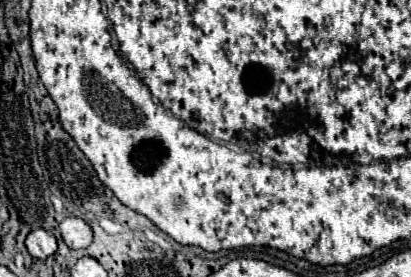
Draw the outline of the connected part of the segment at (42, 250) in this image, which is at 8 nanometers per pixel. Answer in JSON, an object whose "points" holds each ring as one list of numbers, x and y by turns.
{"points":[[36,228,28,234,26,248,28,248,30,256,34,256,38,260,46,260,48,256,52,256,56,252,56,238,52,232]]}

